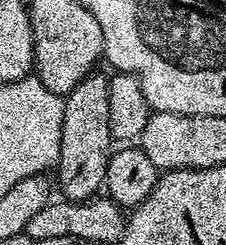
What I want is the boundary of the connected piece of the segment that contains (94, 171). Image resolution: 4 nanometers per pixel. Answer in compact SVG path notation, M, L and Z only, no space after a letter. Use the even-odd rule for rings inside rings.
M92 74L85 77L72 92L66 93L65 99L63 101L63 121L61 122L61 140L59 142L59 158L57 161L57 169L59 168L59 186L57 182L57 188L63 191L62 199L67 202L86 202L92 197L96 195L95 192L104 187L103 179L105 178L105 174L107 173L107 158L109 153L112 151L113 148L113 141L111 138L111 127L109 126L109 114L108 114L108 104L109 104L109 96L107 94L107 82L108 77L98 76L98 74Z

